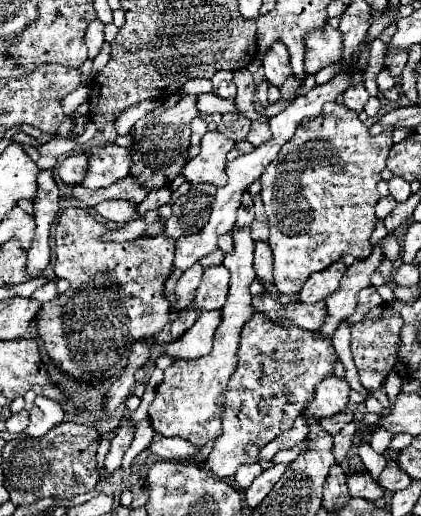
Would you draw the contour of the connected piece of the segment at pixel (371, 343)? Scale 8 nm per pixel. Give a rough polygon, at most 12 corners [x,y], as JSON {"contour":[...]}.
{"contour":[[399,315],[365,317],[351,329],[361,385],[383,387],[397,363]]}

